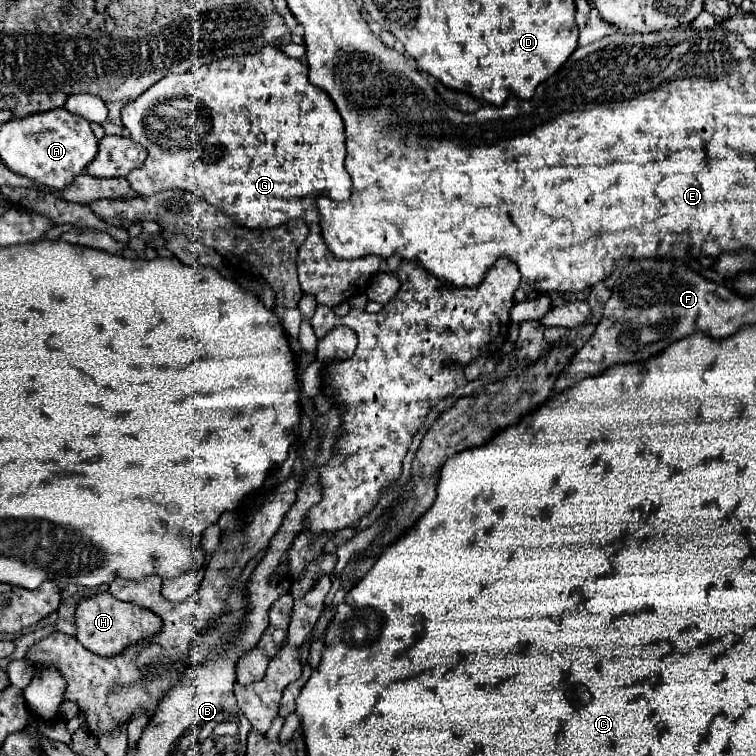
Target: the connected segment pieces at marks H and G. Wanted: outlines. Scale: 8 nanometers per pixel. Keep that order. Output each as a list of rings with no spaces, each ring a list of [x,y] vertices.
[[[108,591],[80,599],[80,603],[76,605],[74,621],[76,621],[76,639],[92,653],[104,655],[104,657],[112,657],[112,655],[120,653],[130,643],[150,637],[156,631],[160,631],[160,627],[162,627],[162,619],[156,613],[152,613],[150,609],[144,609],[136,603],[120,601],[114,595],[110,595]]]
[[[266,45],[258,53],[248,53],[248,55],[240,55],[240,57],[226,57],[226,59],[214,61],[210,65],[190,69],[182,75],[166,75],[156,85],[152,85],[148,91],[144,91],[136,101],[122,107],[122,123],[128,129],[128,135],[136,143],[144,145],[148,151],[146,161],[128,175],[132,189],[142,195],[154,195],[158,191],[176,189],[176,187],[182,187],[188,191],[198,191],[206,197],[206,201],[220,207],[228,215],[238,217],[240,223],[250,229],[278,227],[288,219],[296,219],[296,217],[302,219],[302,217],[306,217],[306,209],[310,205],[314,205],[314,199],[318,195],[324,195],[324,197],[330,197],[336,201],[344,201],[350,197],[350,175],[344,169],[344,159],[346,159],[344,123],[342,123],[340,113],[336,111],[336,105],[332,105],[332,99],[328,97],[328,93],[324,93],[320,87],[316,87],[308,81],[308,65],[306,63],[302,63],[300,59],[286,57],[274,45]]]

